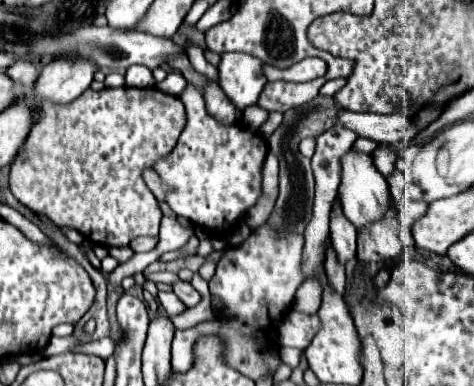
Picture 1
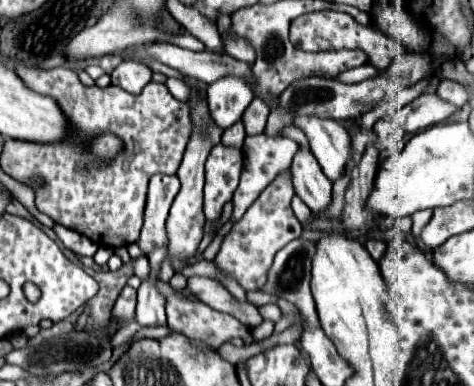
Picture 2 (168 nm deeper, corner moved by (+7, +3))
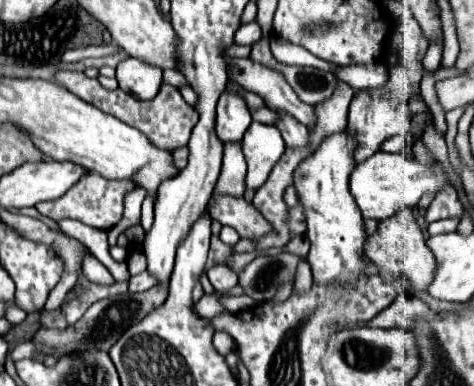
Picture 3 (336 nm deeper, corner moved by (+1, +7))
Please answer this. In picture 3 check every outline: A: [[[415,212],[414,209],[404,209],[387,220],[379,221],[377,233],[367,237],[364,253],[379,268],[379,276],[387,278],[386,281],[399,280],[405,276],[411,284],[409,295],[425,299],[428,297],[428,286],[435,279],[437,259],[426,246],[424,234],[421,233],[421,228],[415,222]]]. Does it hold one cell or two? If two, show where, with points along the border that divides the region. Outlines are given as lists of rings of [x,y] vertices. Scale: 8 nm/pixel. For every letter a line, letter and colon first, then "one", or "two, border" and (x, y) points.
A: one

